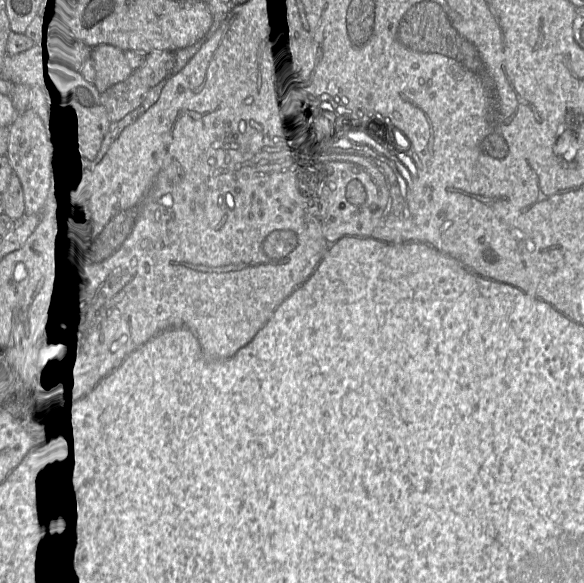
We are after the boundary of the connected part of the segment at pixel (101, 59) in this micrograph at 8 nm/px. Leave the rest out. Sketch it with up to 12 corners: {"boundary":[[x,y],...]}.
{"boundary":[[110,45],[93,48],[100,91],[133,76],[139,69],[130,53]]}

